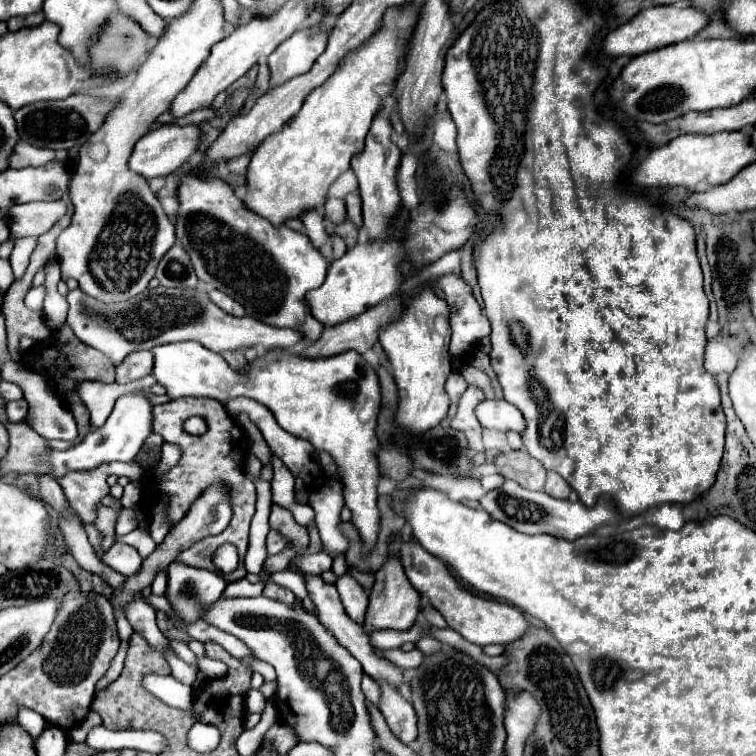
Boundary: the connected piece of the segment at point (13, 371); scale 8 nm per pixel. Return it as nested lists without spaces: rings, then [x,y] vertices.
[[[9,360],[9,362],[3,364],[1,376],[5,380],[13,380],[15,384],[21,386],[21,390],[25,394],[25,400],[29,402],[29,426],[39,436],[43,436],[47,440],[75,440],[77,438],[77,424],[73,420],[73,414],[69,412],[69,408],[63,402],[59,402],[59,398],[53,394],[47,380],[39,372],[33,372],[31,368]]]

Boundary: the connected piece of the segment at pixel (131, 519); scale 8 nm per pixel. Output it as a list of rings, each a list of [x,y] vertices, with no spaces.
[[[121,509],[121,513],[115,527],[115,532],[118,536],[126,535],[137,527],[135,512],[136,511],[134,509]]]

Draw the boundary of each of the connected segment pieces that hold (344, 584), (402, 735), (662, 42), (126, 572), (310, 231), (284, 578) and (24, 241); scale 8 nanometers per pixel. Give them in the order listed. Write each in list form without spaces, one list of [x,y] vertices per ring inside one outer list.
[[[343,574],[337,582],[335,582],[343,608],[347,612],[347,616],[357,622],[363,624],[365,620],[365,610],[367,610],[367,592],[363,590],[363,586],[351,576],[351,574]]]
[[[377,680],[379,688],[381,688],[381,700],[379,700],[379,710],[385,716],[391,732],[405,744],[413,744],[417,738],[417,716],[415,710],[411,706],[411,702],[407,702],[399,690],[395,686],[391,686],[385,680]]]
[[[689,4],[649,6],[627,24],[609,32],[603,40],[603,52],[609,56],[639,56],[651,50],[665,48],[669,44],[691,40],[703,26],[707,26],[707,16],[701,10],[691,10]]]
[[[118,542],[114,543],[106,552],[102,561],[126,577],[137,574],[137,570],[141,568],[141,562],[143,562],[139,552],[133,546]]]
[[[313,208],[313,210],[303,212],[303,214],[301,214],[301,222],[303,222],[303,226],[305,226],[307,236],[309,236],[311,242],[315,244],[315,248],[321,248],[321,244],[327,240],[327,234],[325,234],[325,220],[323,220],[321,210]]]
[[[291,570],[275,572],[275,574],[271,576],[271,580],[277,582],[279,586],[283,586],[283,588],[289,588],[289,590],[297,596],[297,600],[301,602],[301,606],[303,606],[305,610],[315,612],[315,610],[313,610],[313,602],[309,600],[309,594],[307,594],[307,588],[305,588],[305,580],[303,580],[303,576],[301,576],[299,572],[291,572]]]
[[[19,238],[15,240],[14,248],[9,257],[15,280],[21,280],[27,266],[29,266],[29,256],[37,246],[37,238]]]

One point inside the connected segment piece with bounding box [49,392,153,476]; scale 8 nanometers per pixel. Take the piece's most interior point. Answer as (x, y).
(121, 438)

